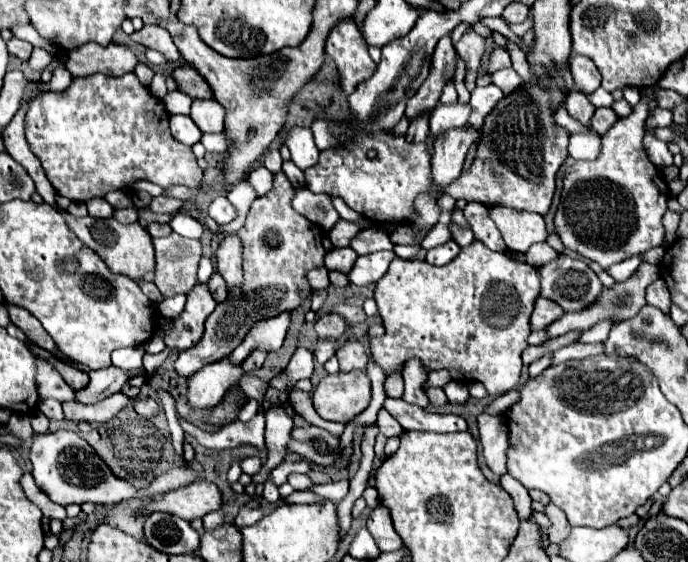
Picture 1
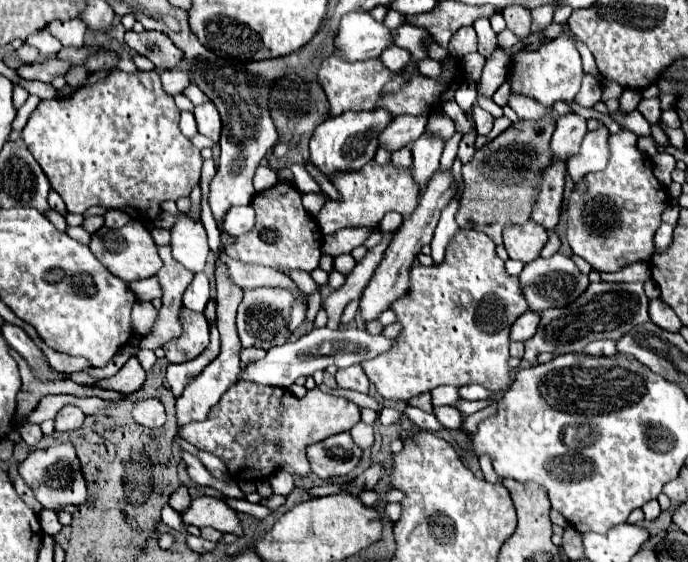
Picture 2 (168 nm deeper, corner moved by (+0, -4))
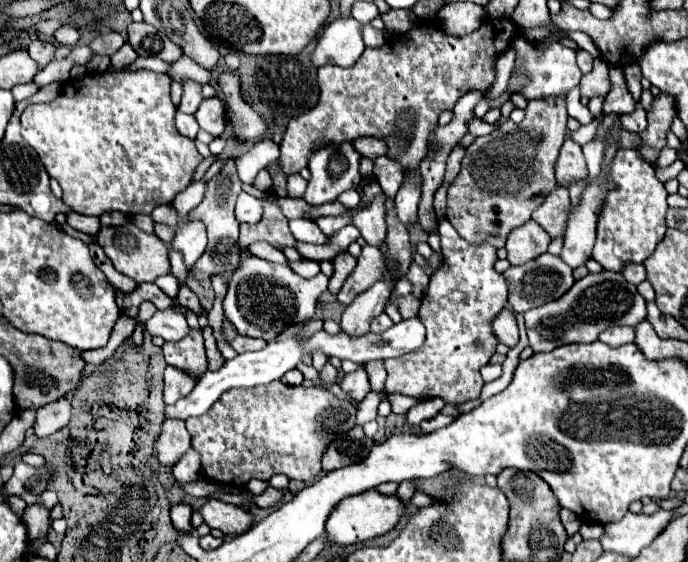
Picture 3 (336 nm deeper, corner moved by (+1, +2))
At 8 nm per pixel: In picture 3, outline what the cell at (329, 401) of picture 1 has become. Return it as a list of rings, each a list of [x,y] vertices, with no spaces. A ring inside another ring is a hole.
[[[273,381],[265,387],[233,387],[213,403],[213,407],[201,415],[185,421],[191,435],[193,449],[201,455],[201,475],[221,485],[243,487],[251,479],[269,481],[273,475],[283,473],[295,481],[313,481],[321,473],[321,457],[337,431],[349,431],[355,427],[355,405],[337,399],[331,391],[321,387],[291,387],[281,381]]]

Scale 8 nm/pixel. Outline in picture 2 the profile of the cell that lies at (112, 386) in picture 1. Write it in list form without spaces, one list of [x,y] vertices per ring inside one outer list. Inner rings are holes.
[[[66,405],[56,415],[56,431],[72,431],[84,423],[84,413],[76,405]]]

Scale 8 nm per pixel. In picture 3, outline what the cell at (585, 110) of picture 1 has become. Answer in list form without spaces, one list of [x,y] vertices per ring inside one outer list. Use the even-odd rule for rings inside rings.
[[[567,137],[563,147],[561,147],[559,159],[555,163],[557,185],[569,187],[569,185],[573,185],[573,183],[577,183],[577,181],[581,181],[585,177],[587,177],[587,165],[585,165],[583,151],[575,141],[571,141]]]

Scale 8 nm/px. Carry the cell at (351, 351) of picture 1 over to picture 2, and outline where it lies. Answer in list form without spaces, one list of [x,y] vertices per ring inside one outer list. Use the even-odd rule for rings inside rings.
[[[352,365],[348,369],[338,369],[336,383],[342,389],[354,389],[360,393],[368,393],[368,387],[370,387],[370,381],[360,365]]]

